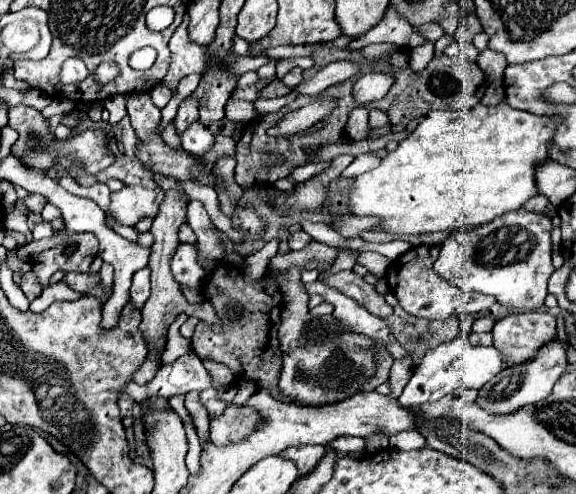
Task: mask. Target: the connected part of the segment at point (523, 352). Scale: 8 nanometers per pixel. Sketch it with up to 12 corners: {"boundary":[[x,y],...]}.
{"boundary":[[546,311],[496,321],[494,345],[522,363],[556,335]]}

